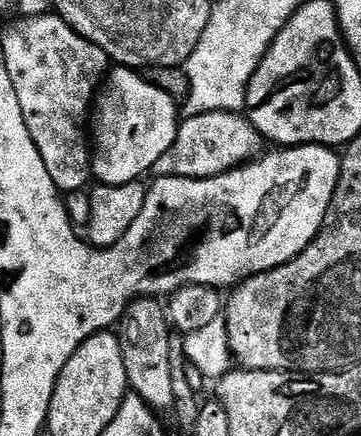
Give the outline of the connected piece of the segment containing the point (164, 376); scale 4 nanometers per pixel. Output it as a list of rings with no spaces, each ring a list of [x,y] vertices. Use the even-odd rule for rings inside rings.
[[[154,298],[133,300],[116,325],[116,335],[124,356],[124,370],[128,374],[128,388],[155,410],[173,409],[176,373],[170,366],[170,336],[172,329],[163,305]]]

